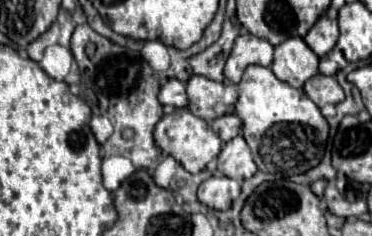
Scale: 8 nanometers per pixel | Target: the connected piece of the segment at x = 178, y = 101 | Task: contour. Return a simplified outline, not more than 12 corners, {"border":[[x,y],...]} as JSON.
{"border":[[168,79],[158,101],[168,107],[188,105],[186,85]]}

